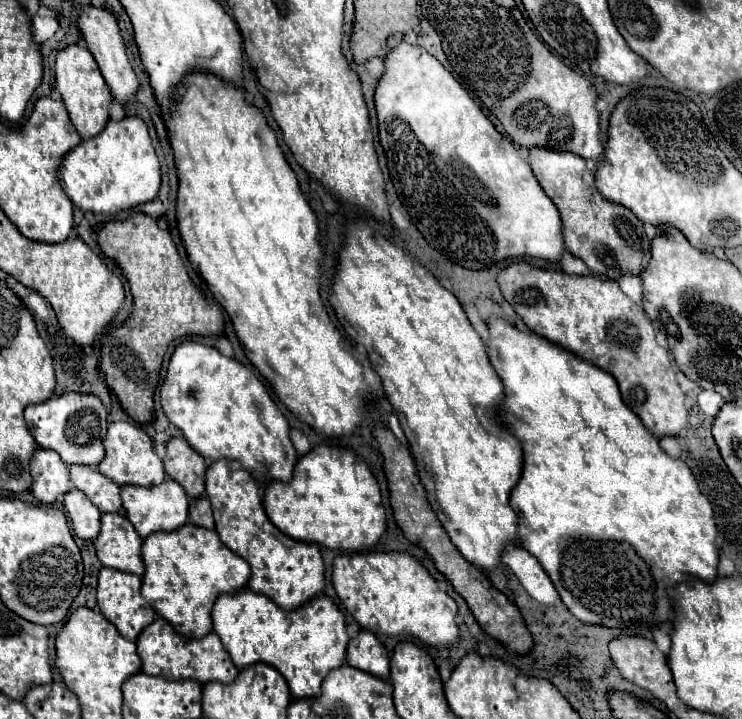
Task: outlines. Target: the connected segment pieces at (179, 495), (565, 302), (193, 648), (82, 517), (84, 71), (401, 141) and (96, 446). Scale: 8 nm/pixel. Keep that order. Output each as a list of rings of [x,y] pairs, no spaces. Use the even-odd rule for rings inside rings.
[[[166,477],[164,483],[154,485],[154,487],[122,485],[120,495],[122,495],[124,509],[126,509],[126,517],[130,519],[130,523],[134,525],[134,529],[140,533],[142,539],[146,539],[150,533],[156,533],[156,531],[174,531],[188,521],[186,491],[170,477]]]
[[[512,259],[498,271],[498,285],[504,299],[514,307],[530,331],[612,373],[620,385],[624,403],[642,419],[652,435],[664,437],[684,433],[688,411],[684,405],[684,393],[676,381],[676,371],[668,359],[668,351],[656,343],[656,333],[650,319],[642,307],[638,307],[628,295],[622,293],[618,281],[598,279],[590,275],[568,275],[560,269],[538,269],[522,259]],[[596,345],[604,345],[606,351],[596,353]]]
[[[154,619],[136,639],[138,655],[142,659],[142,671],[164,679],[194,679],[202,685],[208,681],[232,683],[238,675],[238,667],[232,663],[220,637],[212,631],[202,639],[186,639],[178,635],[166,619]]]
[[[70,489],[64,495],[64,505],[70,515],[72,527],[80,539],[94,539],[100,529],[98,507],[78,489]]]
[[[80,43],[64,47],[56,55],[54,73],[56,73],[56,87],[62,95],[62,101],[70,113],[70,121],[76,127],[76,131],[82,135],[82,139],[98,135],[102,127],[108,123],[108,103],[112,101],[112,95],[92,53]]]
[[[396,43],[394,47],[390,47],[388,55],[384,57],[384,75],[378,79],[376,91],[374,91],[374,101],[376,101],[376,113],[378,113],[378,129],[380,129],[380,143],[384,147],[386,159],[388,159],[388,171],[390,171],[390,179],[394,183],[394,189],[398,193],[398,197],[402,199],[404,207],[408,209],[416,229],[424,235],[424,239],[440,253],[444,253],[446,257],[450,257],[454,263],[466,267],[466,269],[486,269],[498,261],[504,261],[508,257],[524,257],[524,255],[532,255],[532,257],[542,257],[548,259],[552,263],[558,263],[562,253],[564,253],[564,241],[562,241],[562,227],[560,227],[560,215],[556,205],[550,201],[550,197],[542,191],[542,187],[538,185],[530,165],[526,163],[526,159],[522,159],[520,149],[506,137],[502,137],[496,127],[492,125],[492,121],[484,115],[484,111],[474,103],[474,99],[468,95],[468,91],[450,75],[450,71],[434,57],[430,55],[426,49],[418,47],[418,45],[410,45],[410,43]]]
[[[62,393],[52,395],[48,401],[40,405],[28,405],[24,411],[26,423],[30,427],[32,437],[40,447],[48,447],[56,451],[66,465],[92,465],[96,467],[104,459],[102,437],[108,427],[108,411],[96,395],[86,393]]]

